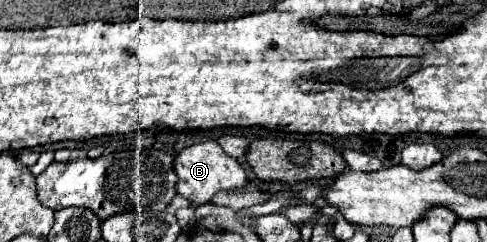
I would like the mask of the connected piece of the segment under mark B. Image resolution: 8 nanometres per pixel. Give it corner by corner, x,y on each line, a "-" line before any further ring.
204,141
204,143
196,143
192,147
182,149
174,159
174,169
178,175
176,189
184,199
190,201
192,207
210,203
212,197
222,191
234,191
246,185
246,173
238,163
238,159
226,155
216,141

